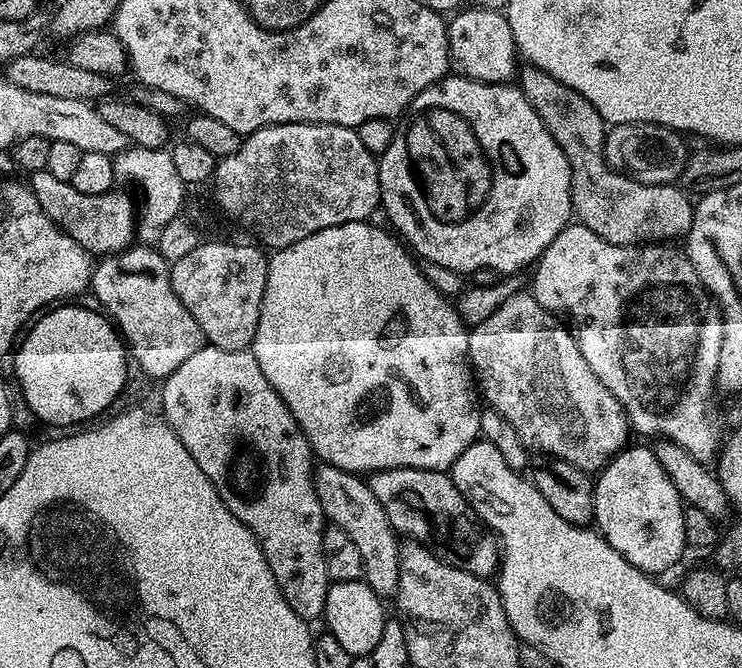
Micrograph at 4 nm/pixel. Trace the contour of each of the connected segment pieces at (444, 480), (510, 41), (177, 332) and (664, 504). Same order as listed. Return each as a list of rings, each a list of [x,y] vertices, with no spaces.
[[[391,468],[390,470],[371,473],[367,477],[367,482],[370,490],[374,490],[374,498],[378,498],[382,510],[386,510],[386,518],[390,518],[390,526],[401,537],[423,544],[439,560],[458,565],[462,570],[466,570],[475,576],[492,578],[497,575],[500,567],[497,537],[485,528],[476,519],[475,515],[466,511],[462,494],[454,486],[448,472],[431,472],[430,470],[418,470],[417,468]]]
[[[465,7],[447,21],[448,55],[457,73],[487,84],[506,84],[517,75],[518,53],[510,22],[503,11]]]
[[[129,246],[122,252],[113,252],[103,257],[92,269],[90,292],[96,295],[95,303],[107,313],[118,329],[135,367],[137,364],[140,367],[137,369],[143,375],[160,382],[165,376],[174,374],[174,370],[178,370],[178,366],[182,366],[186,358],[205,347],[206,341],[198,322],[194,322],[194,314],[190,314],[190,310],[186,310],[186,306],[182,306],[182,302],[178,302],[178,296],[174,294],[174,286],[170,282],[169,261],[155,247],[136,247]]]
[[[625,447],[609,460],[606,467],[600,469],[594,480],[592,493],[594,494],[594,517],[595,527],[606,543],[626,562],[633,564],[638,570],[649,574],[664,572],[672,568],[686,553],[686,526],[684,525],[685,505],[682,503],[678,490],[674,490],[674,482],[662,470],[655,451],[649,448]]]

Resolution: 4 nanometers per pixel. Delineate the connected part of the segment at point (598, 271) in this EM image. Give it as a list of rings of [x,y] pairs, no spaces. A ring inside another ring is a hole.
[[[569,222],[560,231],[558,238],[554,238],[554,242],[550,242],[550,246],[546,246],[546,250],[536,261],[534,265],[536,274],[532,278],[530,295],[538,302],[538,306],[542,306],[546,311],[559,314],[561,317],[563,317],[562,315],[569,316],[572,319],[571,327],[574,329],[574,335],[578,342],[578,350],[582,350],[582,358],[586,358],[586,366],[590,366],[590,370],[594,370],[594,375],[598,377],[598,382],[602,382],[602,386],[606,386],[606,390],[610,390],[610,394],[614,394],[614,398],[620,400],[633,433],[641,432],[644,436],[660,436],[656,438],[676,444],[698,461],[715,461],[722,447],[722,436],[720,440],[720,424],[716,421],[716,408],[712,405],[712,395],[717,395],[718,392],[716,371],[724,341],[724,317],[714,300],[712,304],[711,298],[708,297],[709,289],[700,279],[700,273],[696,271],[691,260],[683,251],[675,252],[672,248],[675,247],[611,244],[598,238],[598,234],[594,234],[594,230],[590,230],[584,224]]]

